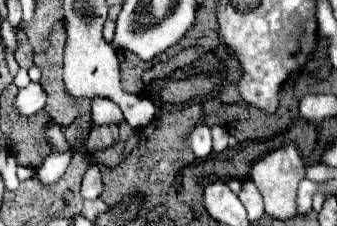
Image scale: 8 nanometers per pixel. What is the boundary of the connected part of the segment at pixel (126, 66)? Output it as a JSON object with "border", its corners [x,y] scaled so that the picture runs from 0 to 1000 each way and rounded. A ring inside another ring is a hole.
{"border":[[[356,221],[350,257],[356,257],[356,310],[362,310],[362,389],[374,389],[392,416],[415,416],[421,389],[427,389],[421,327],[445,292],[457,292],[457,265],[427,274],[427,265],[415,265],[404,239],[392,239],[380,221]]]}

